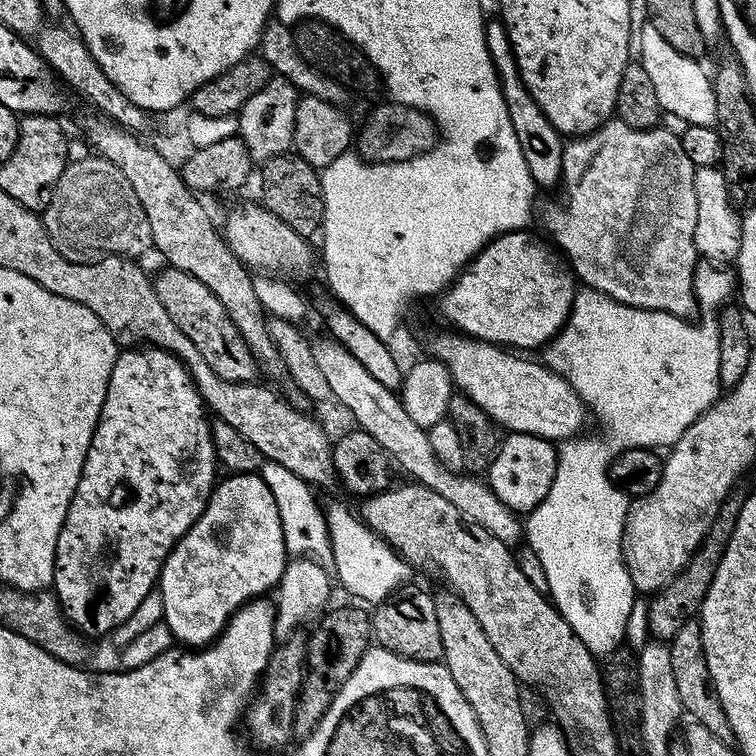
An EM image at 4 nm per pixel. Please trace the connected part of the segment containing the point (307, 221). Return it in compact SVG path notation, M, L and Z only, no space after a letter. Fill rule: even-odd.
M295 152L276 155L263 163L262 170L262 203L276 217L282 219L286 226L299 236L310 238L319 233L323 227L325 202L321 190L321 175L305 159Z

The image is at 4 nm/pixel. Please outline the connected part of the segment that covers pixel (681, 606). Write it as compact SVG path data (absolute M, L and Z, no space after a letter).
M733 494L727 496L723 506L718 510L710 530L698 550L690 558L690 562L669 584L661 588L651 597L648 604L648 636L653 640L670 642L686 622L697 619L702 602L710 590L710 582L714 582L714 574L718 570L718 562L730 542L730 534L734 534L734 526L738 522L738 514L744 505L744 496Z

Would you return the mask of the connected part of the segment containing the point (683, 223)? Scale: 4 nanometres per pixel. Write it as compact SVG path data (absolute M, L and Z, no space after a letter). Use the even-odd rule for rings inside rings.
M619 118L607 120L600 128L595 128L587 136L572 138L564 146L564 174L562 189L564 188L564 204L552 204L544 212L544 224L553 236L555 247L566 257L577 281L583 287L592 288L596 292L614 298L620 304L645 308L655 312L669 312L675 316L691 317L691 312L697 311L696 303L696 247L694 246L694 222L698 222L698 201L694 195L694 174L697 168L686 158L682 150L681 137L670 134L670 131L657 126L654 128L635 128L626 126Z

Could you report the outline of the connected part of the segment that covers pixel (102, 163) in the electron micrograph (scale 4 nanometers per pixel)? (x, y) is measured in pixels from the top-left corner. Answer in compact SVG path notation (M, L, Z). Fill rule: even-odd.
M90 154L85 160L69 163L62 178L58 178L58 186L54 186L54 198L50 198L50 206L44 208L42 219L50 234L50 242L54 242L54 250L75 264L89 264L102 256L140 258L144 251L152 248L150 221L146 218L146 210L142 210L142 202L138 202L138 194L134 194L134 186L130 186L130 181L118 166L114 166L114 162L99 154Z

